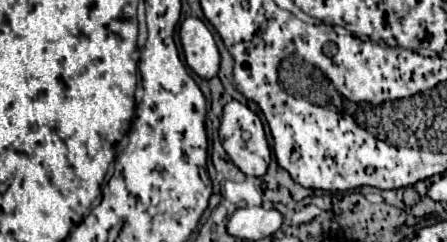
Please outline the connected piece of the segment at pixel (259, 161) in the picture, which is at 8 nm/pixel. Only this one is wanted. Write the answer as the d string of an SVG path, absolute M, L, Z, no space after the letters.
M230 100L224 106L224 114L220 118L218 136L220 136L220 142L222 142L228 158L246 176L264 176L266 174L266 168L270 164L270 152L268 152L266 134L262 136L262 122L260 122L260 118L246 104L240 104L238 100Z

